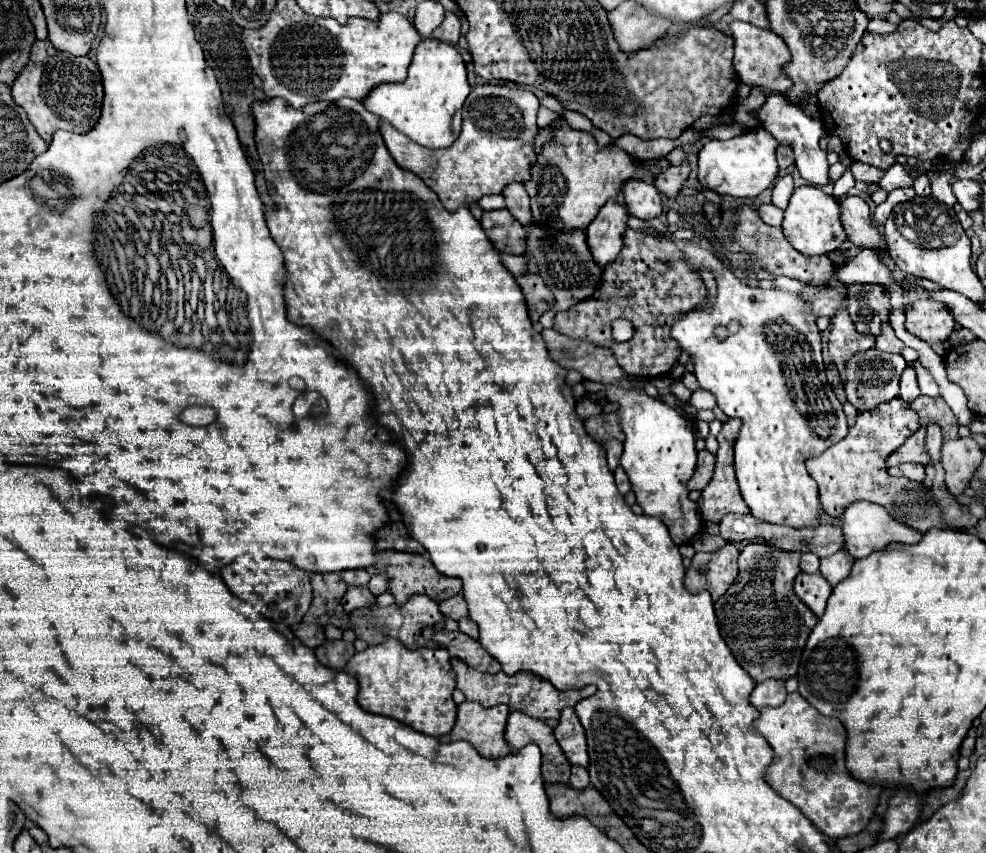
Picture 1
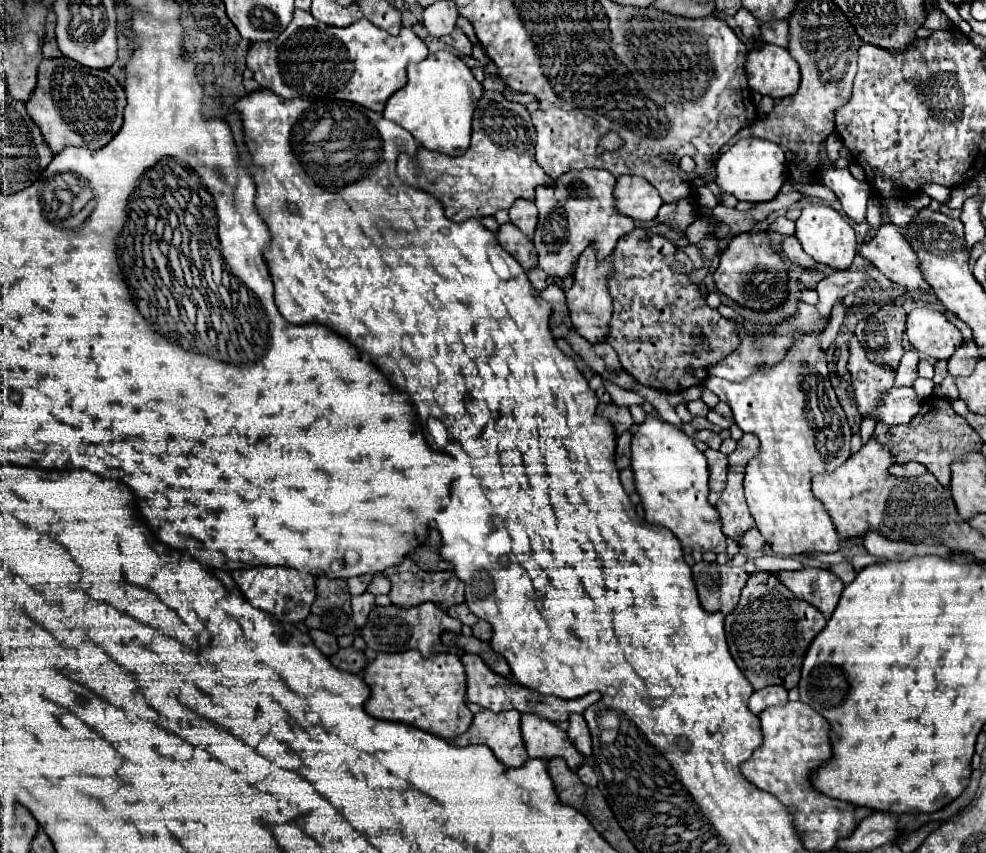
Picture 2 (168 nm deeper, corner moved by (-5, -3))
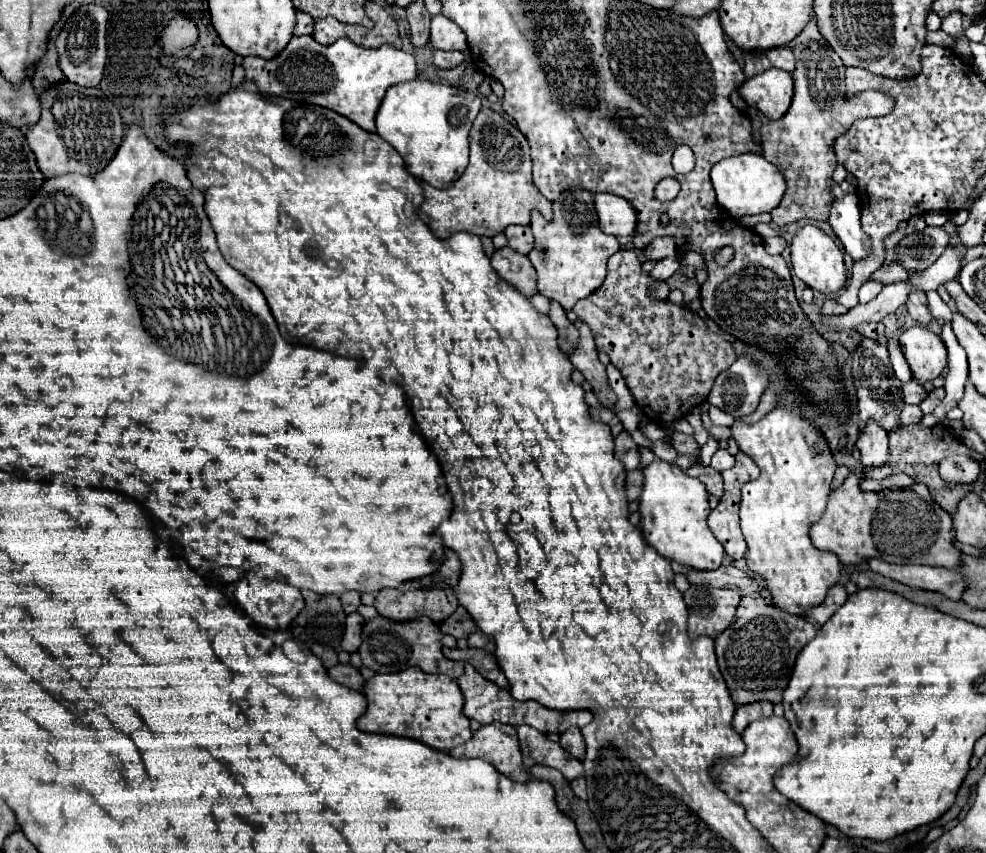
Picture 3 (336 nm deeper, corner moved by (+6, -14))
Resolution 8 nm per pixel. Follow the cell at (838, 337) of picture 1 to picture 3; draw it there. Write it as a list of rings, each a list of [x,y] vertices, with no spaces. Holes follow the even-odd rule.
[[[868,420],[860,432],[856,446],[862,454],[864,466],[882,466],[888,460],[888,434],[878,420]]]

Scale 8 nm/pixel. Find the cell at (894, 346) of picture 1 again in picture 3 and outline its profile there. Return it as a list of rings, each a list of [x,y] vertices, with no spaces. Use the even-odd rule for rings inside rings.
[[[908,382],[908,384],[902,384],[902,396],[904,396],[904,402],[906,404],[920,404],[924,398],[926,398],[926,390],[922,384],[918,382]]]

